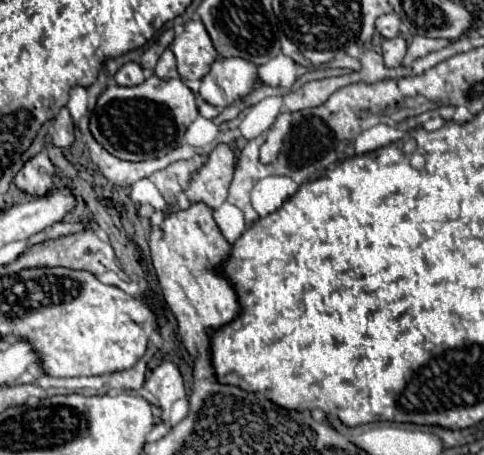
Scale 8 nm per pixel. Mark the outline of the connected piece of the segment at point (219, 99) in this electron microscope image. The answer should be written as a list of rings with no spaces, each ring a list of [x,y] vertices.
[[[216,58],[210,72],[202,78],[200,96],[216,106],[226,108],[244,98],[258,84],[258,66],[244,58]]]

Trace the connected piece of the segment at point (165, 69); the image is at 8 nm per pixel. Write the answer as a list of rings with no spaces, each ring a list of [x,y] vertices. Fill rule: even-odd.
[[[166,48],[154,68],[154,74],[160,78],[160,80],[172,80],[172,78],[178,78],[179,73],[176,70],[176,60],[174,60],[174,54],[170,48]]]

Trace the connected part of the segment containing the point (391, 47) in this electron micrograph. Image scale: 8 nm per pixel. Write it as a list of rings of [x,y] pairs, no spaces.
[[[402,36],[382,42],[382,58],[384,58],[386,68],[400,66],[404,60],[404,54],[406,54],[406,40]]]

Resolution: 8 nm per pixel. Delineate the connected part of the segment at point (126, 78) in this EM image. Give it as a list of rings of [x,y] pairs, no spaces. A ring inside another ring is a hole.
[[[128,62],[128,64],[124,64],[124,66],[116,72],[114,80],[116,80],[116,84],[120,84],[120,86],[136,86],[136,84],[144,82],[144,74],[142,74],[140,64]]]

